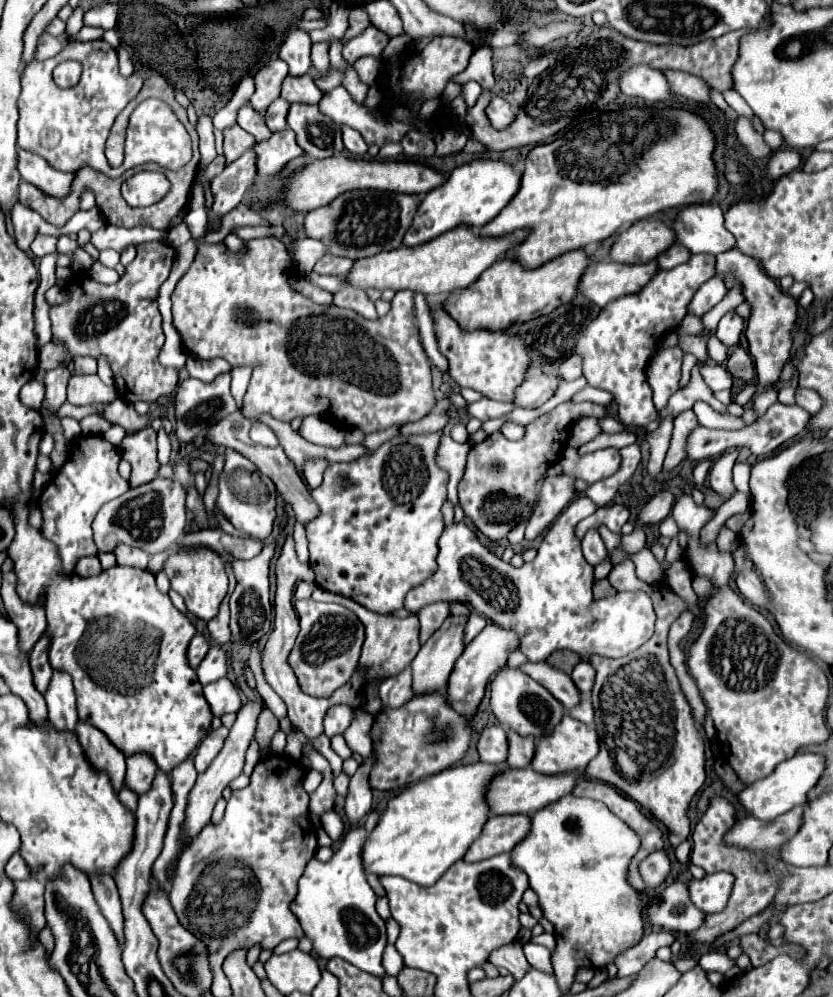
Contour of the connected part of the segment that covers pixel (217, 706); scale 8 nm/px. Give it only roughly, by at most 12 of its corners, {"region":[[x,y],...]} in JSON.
{"region":[[227,679],[205,689],[215,717],[241,707],[239,689]]}

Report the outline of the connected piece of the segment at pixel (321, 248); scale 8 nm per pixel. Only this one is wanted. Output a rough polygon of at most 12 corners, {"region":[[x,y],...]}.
{"region":[[315,239],[291,245],[293,267],[303,275],[327,255],[327,245]]}

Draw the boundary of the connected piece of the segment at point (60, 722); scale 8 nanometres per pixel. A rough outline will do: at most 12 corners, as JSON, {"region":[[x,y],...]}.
{"region":[[53,671],[49,723],[61,733],[75,733],[77,709],[71,677]]}

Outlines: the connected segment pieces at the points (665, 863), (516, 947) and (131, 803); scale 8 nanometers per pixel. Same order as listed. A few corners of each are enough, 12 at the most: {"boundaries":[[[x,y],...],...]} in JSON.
{"boundaries":[[[665,851],[641,861],[639,871],[647,887],[659,887],[671,873]],[[519,941],[501,945],[489,963],[519,981],[529,969]],[[125,784],[119,800],[132,813],[136,811],[138,798]]]}

